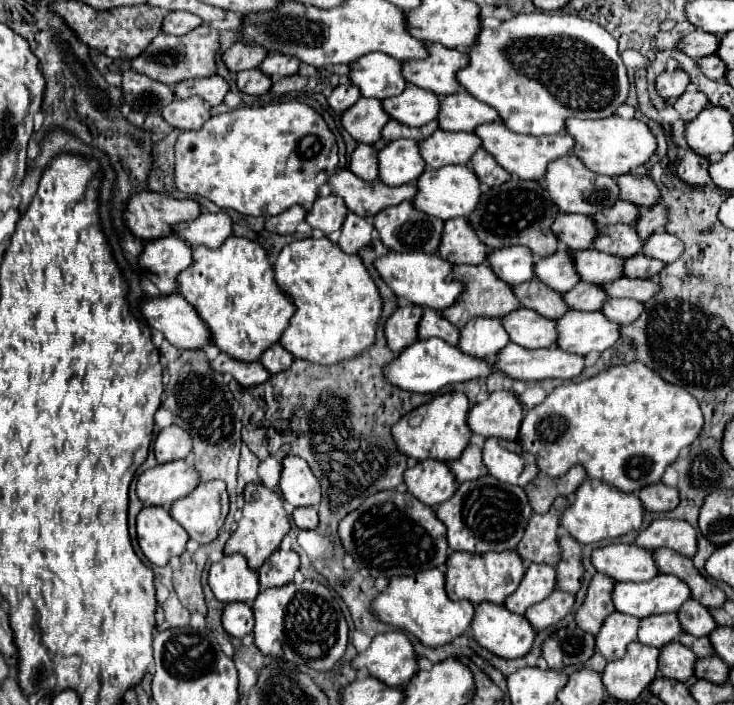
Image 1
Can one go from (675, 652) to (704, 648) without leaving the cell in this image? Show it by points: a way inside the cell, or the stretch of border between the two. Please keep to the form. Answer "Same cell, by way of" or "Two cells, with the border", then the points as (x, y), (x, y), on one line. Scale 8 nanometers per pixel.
Two cells, with the border (678, 640), (679, 643), (682, 643), (683, 645), (685, 645), (685, 647), (689, 647), (690, 650), (693, 650), (693, 653), (698, 657), (698, 659)

